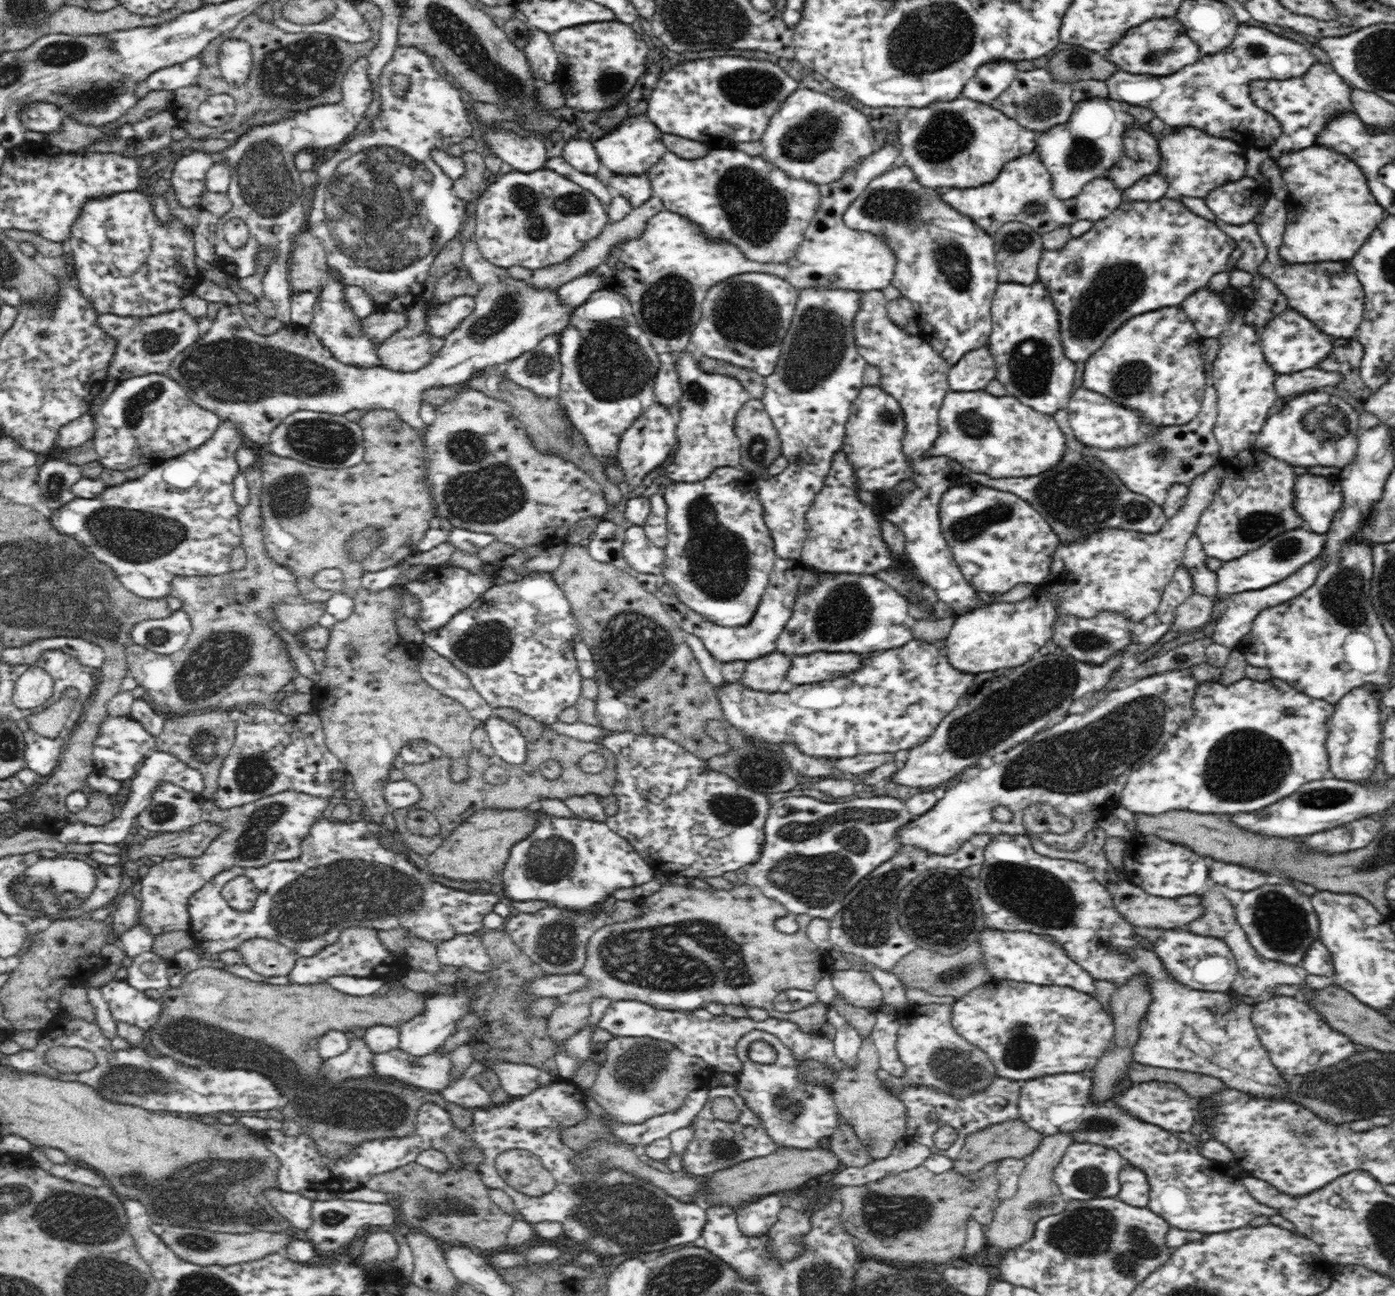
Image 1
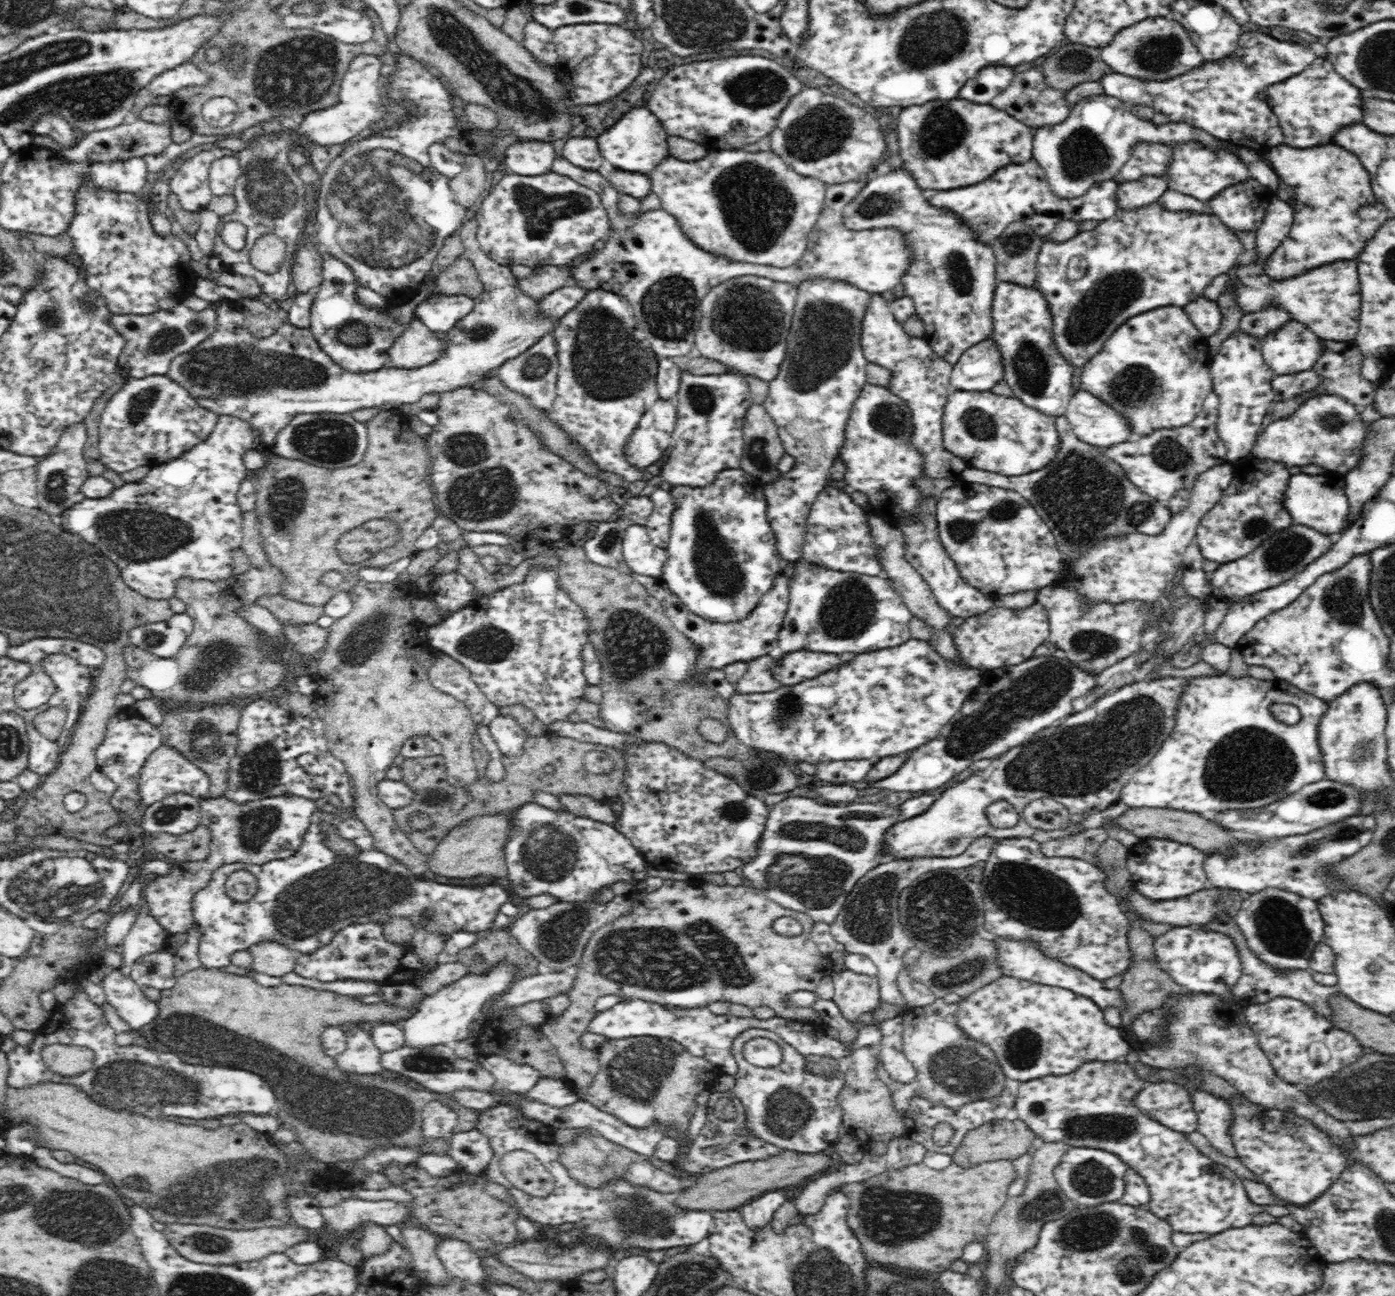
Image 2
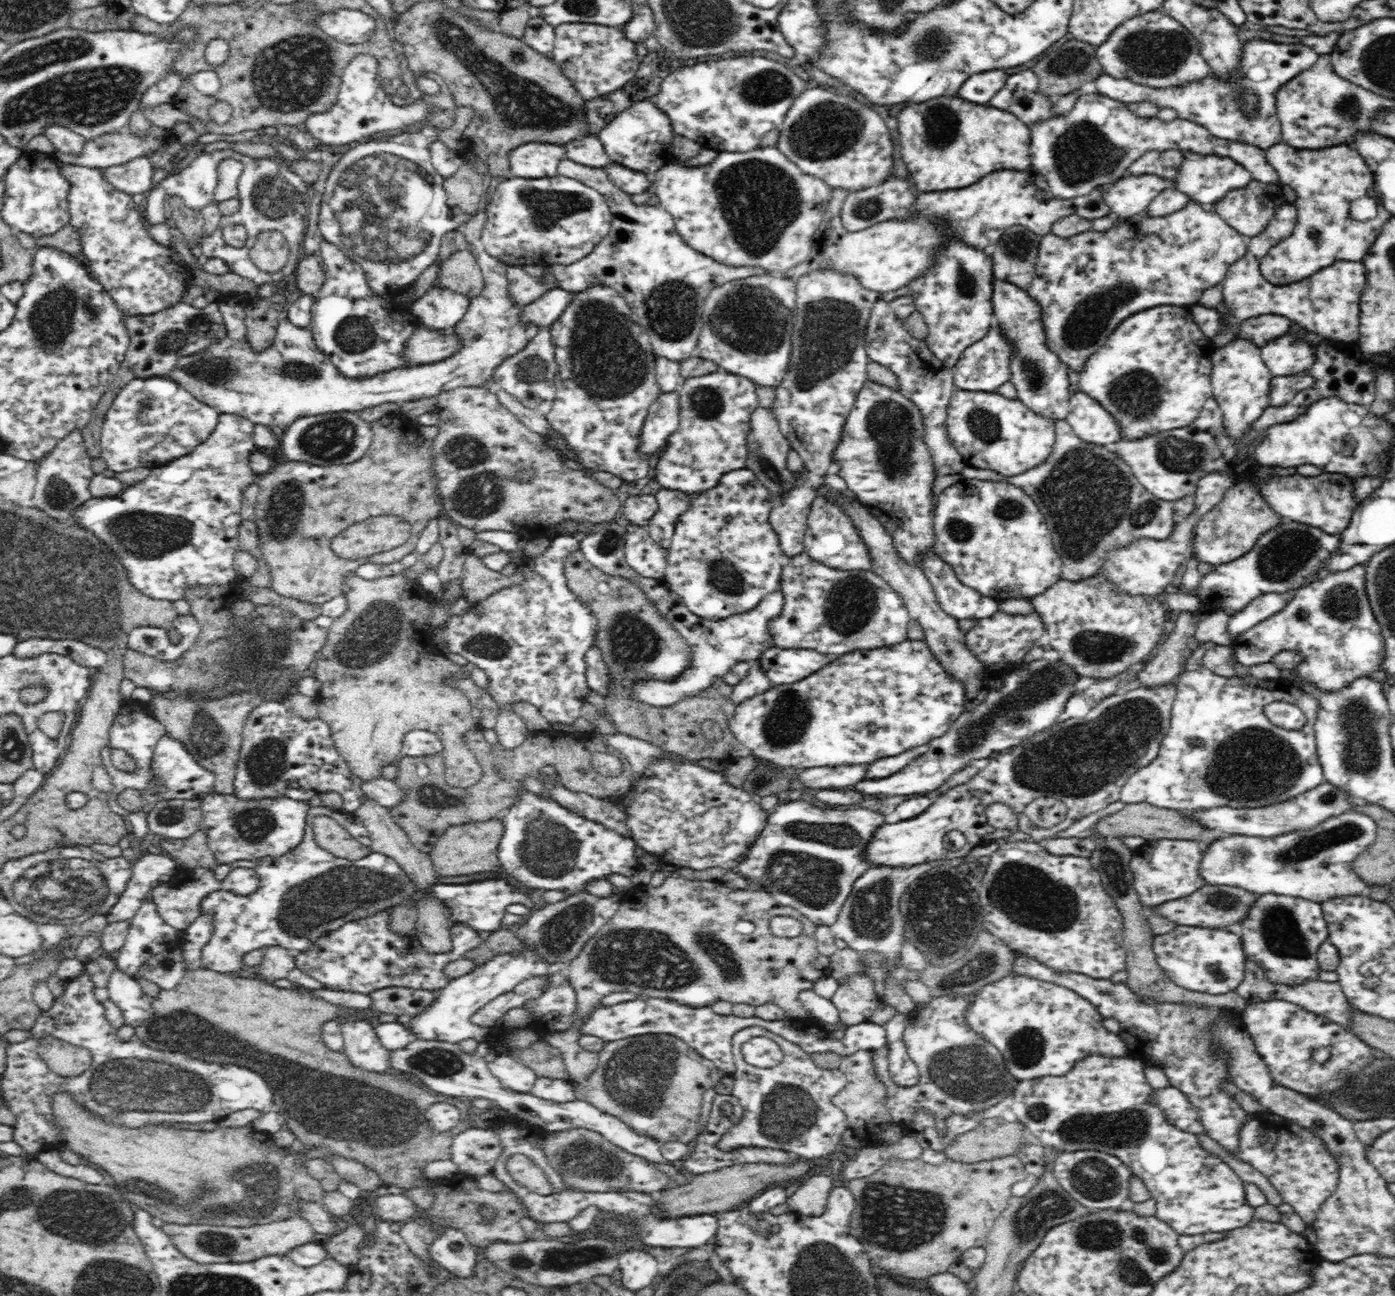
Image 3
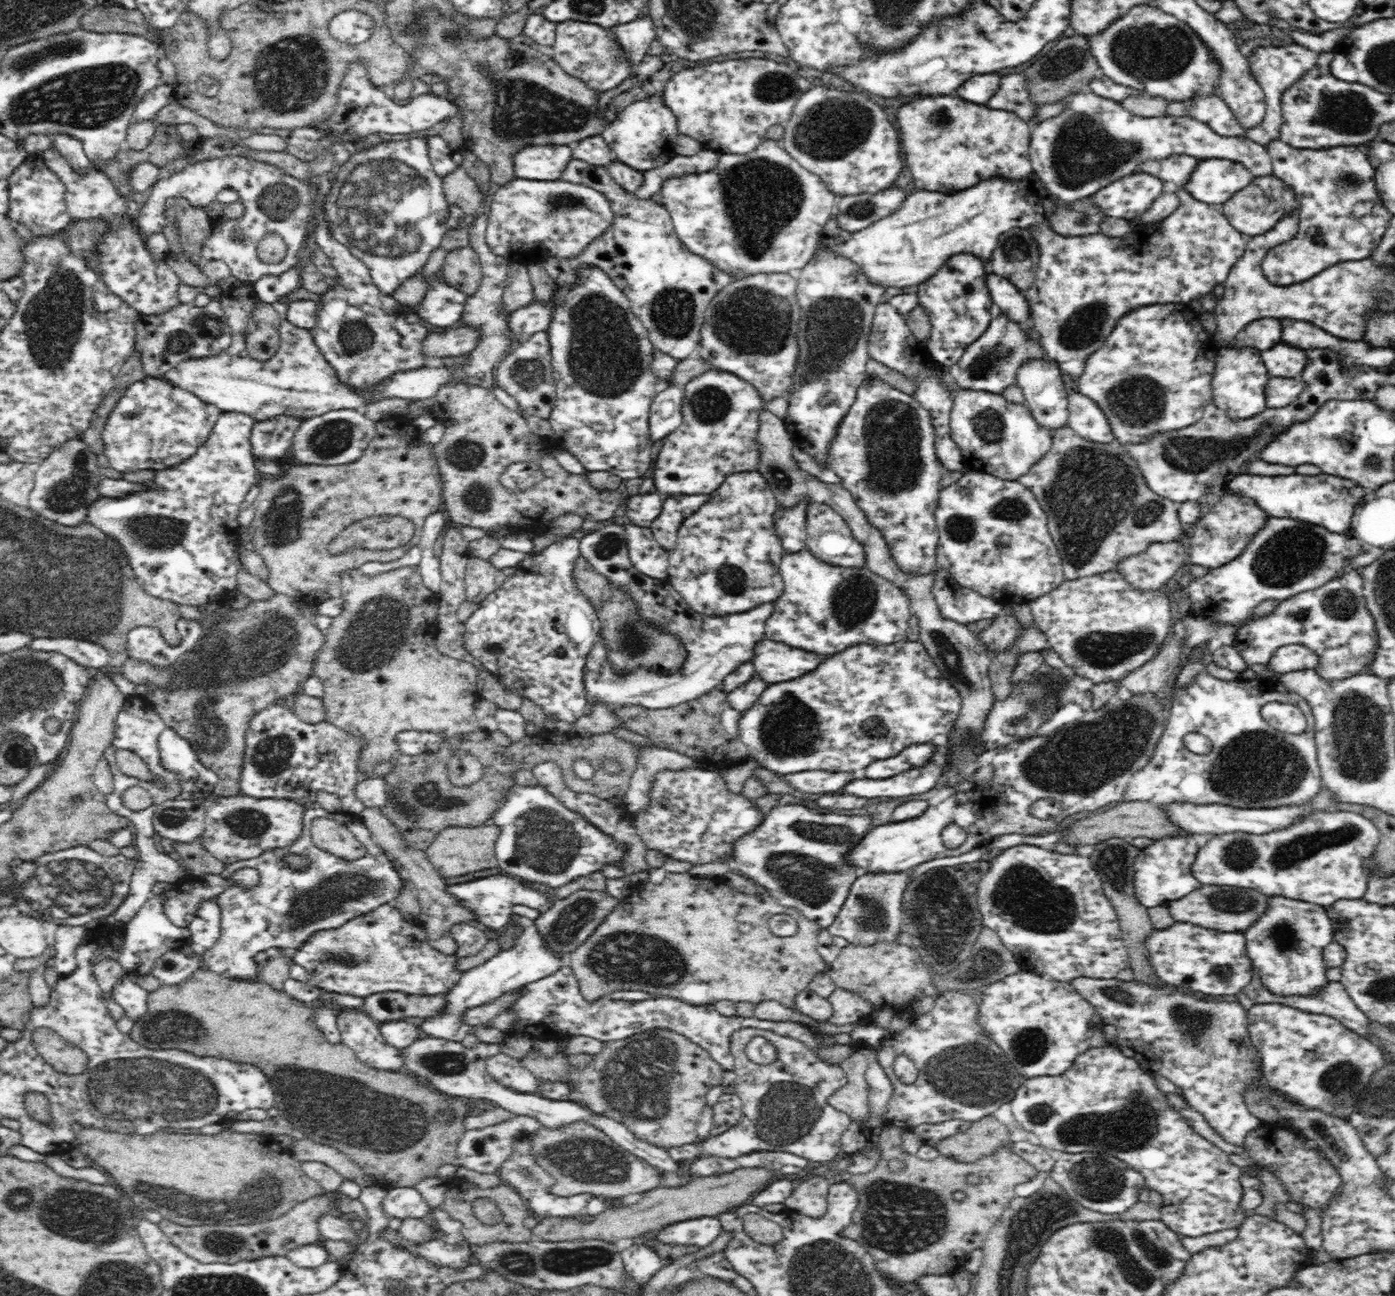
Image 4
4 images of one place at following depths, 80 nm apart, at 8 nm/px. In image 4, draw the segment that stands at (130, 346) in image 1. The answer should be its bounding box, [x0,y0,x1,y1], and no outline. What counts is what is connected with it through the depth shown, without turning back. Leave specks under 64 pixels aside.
[134,299,232,377]

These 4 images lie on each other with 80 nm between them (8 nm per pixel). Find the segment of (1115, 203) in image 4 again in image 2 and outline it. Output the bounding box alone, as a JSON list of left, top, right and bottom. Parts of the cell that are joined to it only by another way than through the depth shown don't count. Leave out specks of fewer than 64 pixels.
[1117,176,1169,208]

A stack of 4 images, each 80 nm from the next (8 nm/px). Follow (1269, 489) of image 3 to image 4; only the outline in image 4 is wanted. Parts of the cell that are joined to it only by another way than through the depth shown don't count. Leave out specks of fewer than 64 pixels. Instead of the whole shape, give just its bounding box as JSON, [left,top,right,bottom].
[1227,472,1365,533]

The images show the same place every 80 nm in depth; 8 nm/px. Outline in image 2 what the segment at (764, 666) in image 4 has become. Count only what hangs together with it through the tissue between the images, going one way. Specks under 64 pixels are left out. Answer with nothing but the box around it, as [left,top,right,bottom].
[773,651,851,686]

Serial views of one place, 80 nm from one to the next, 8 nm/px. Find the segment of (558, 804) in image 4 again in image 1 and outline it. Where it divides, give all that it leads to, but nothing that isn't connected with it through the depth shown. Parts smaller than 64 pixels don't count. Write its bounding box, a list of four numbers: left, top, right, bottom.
[501,815,656,914]

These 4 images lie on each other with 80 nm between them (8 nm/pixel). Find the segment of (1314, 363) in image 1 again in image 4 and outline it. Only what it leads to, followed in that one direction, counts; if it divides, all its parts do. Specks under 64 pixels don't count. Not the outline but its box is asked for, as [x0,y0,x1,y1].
[1261,340,1310,378]

